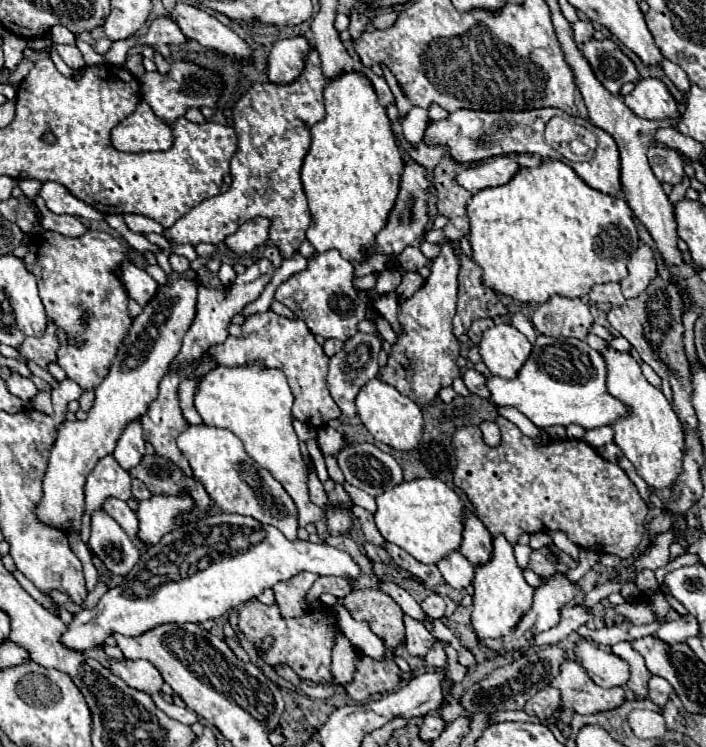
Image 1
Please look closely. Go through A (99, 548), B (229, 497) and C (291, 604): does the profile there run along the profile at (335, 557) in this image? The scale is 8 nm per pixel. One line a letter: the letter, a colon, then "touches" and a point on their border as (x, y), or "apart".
A: touches (134, 564)
B: touches (258, 521)
C: touches (295, 575)

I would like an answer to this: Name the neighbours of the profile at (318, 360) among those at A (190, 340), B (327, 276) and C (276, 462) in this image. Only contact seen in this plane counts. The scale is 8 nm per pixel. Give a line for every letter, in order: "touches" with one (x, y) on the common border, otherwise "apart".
A: touches (217, 345)
B: touches (306, 325)
C: touches (270, 367)

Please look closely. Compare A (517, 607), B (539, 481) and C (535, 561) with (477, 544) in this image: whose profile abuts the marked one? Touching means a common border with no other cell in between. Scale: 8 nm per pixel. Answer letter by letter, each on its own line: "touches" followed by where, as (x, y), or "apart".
A: touches (490, 554)
B: touches (484, 525)
C: apart

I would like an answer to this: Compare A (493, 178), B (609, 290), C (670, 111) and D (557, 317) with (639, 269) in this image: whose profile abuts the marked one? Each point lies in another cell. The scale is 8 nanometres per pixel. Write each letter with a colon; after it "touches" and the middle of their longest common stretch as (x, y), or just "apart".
A: apart
B: touches (621, 291)
C: apart
D: touches (628, 260)

